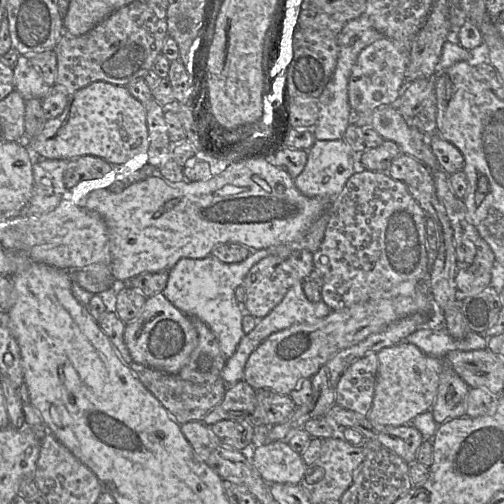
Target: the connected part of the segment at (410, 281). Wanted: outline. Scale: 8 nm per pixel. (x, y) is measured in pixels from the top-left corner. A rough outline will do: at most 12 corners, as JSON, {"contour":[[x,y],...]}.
{"contour":[[364,168],[313,253],[338,311],[430,284],[424,210]]}

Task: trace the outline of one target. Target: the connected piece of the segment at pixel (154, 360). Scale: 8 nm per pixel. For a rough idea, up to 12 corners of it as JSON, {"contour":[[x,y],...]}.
{"contour":[[158,293],[125,324],[133,362],[178,374],[197,346],[191,318]]}

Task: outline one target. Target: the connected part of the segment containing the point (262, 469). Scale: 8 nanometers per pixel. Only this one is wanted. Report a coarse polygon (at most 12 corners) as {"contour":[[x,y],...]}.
{"contour":[[284,440],[256,446],[268,484],[299,484],[307,468]]}

